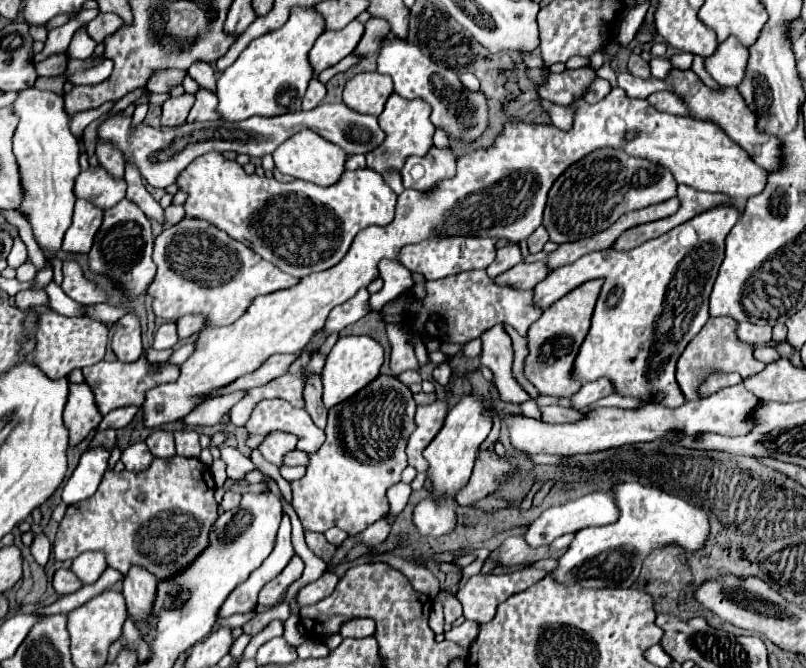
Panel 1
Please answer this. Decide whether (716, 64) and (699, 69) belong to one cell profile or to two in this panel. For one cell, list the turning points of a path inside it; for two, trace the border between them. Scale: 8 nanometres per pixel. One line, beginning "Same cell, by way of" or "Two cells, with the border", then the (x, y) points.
Two cells, with the border (704, 58), (706, 69), (710, 72), (710, 75), (723, 88)

